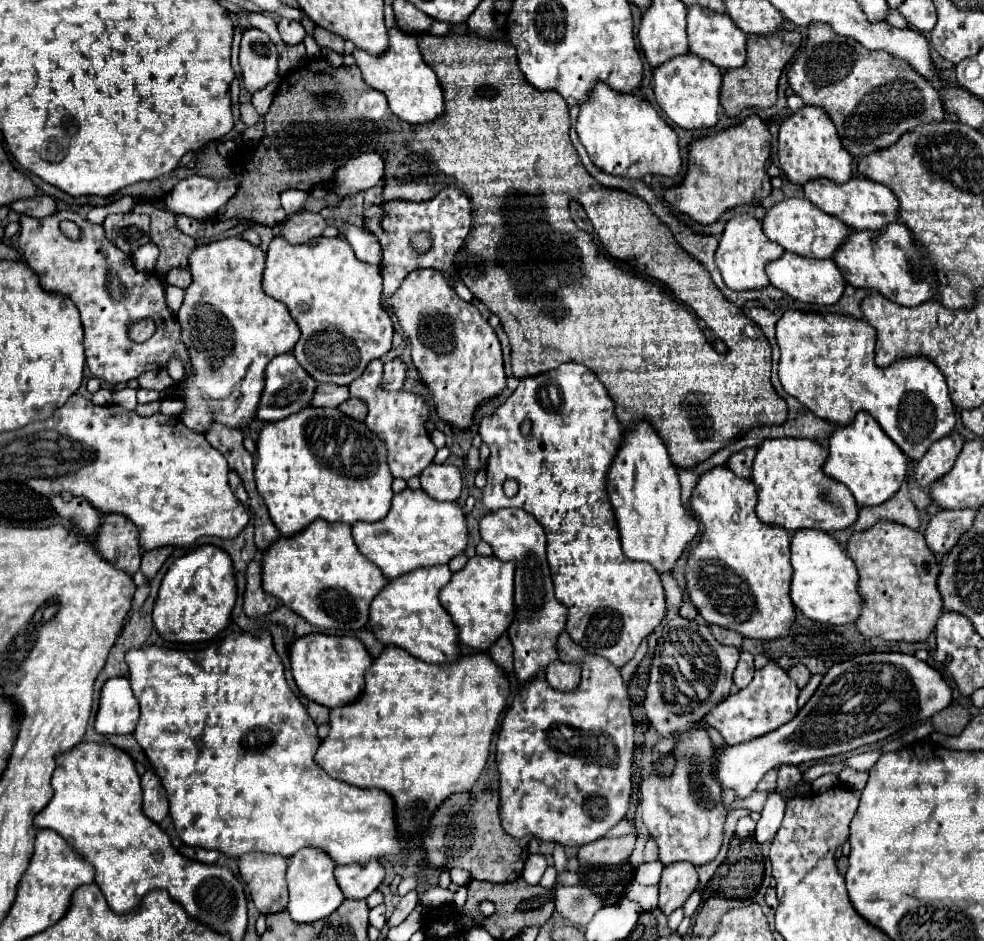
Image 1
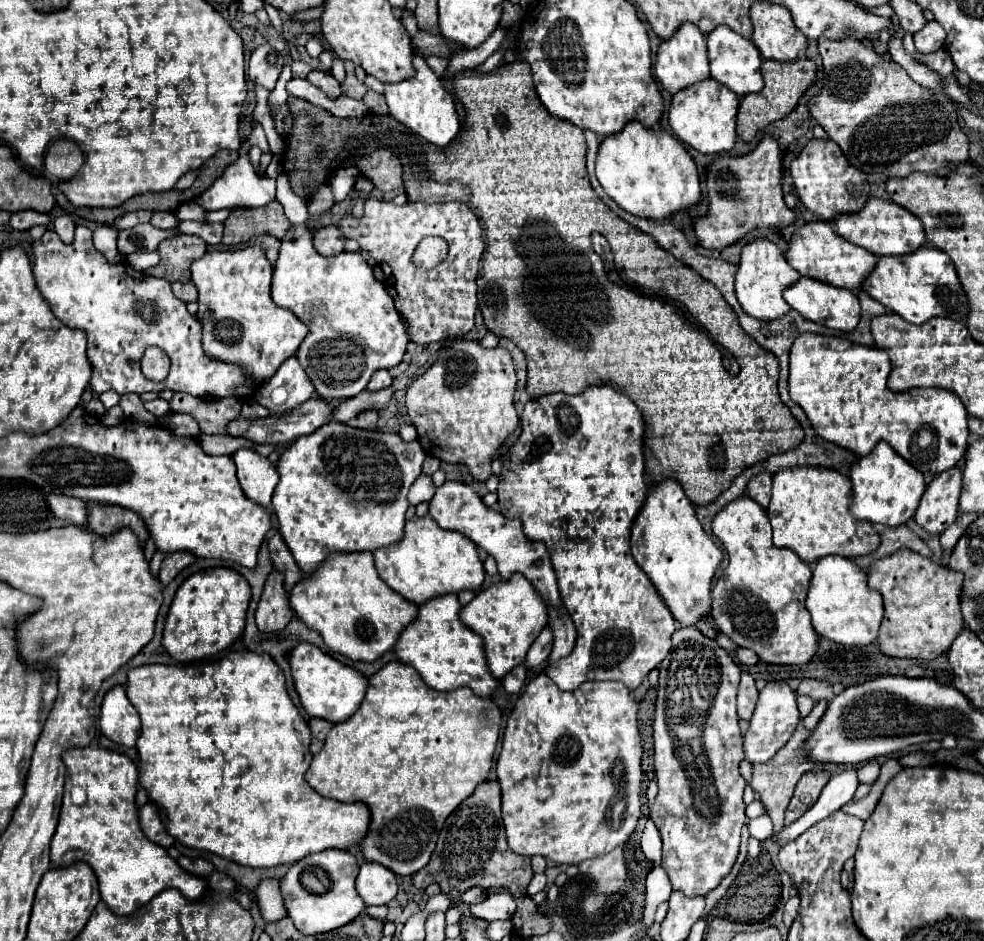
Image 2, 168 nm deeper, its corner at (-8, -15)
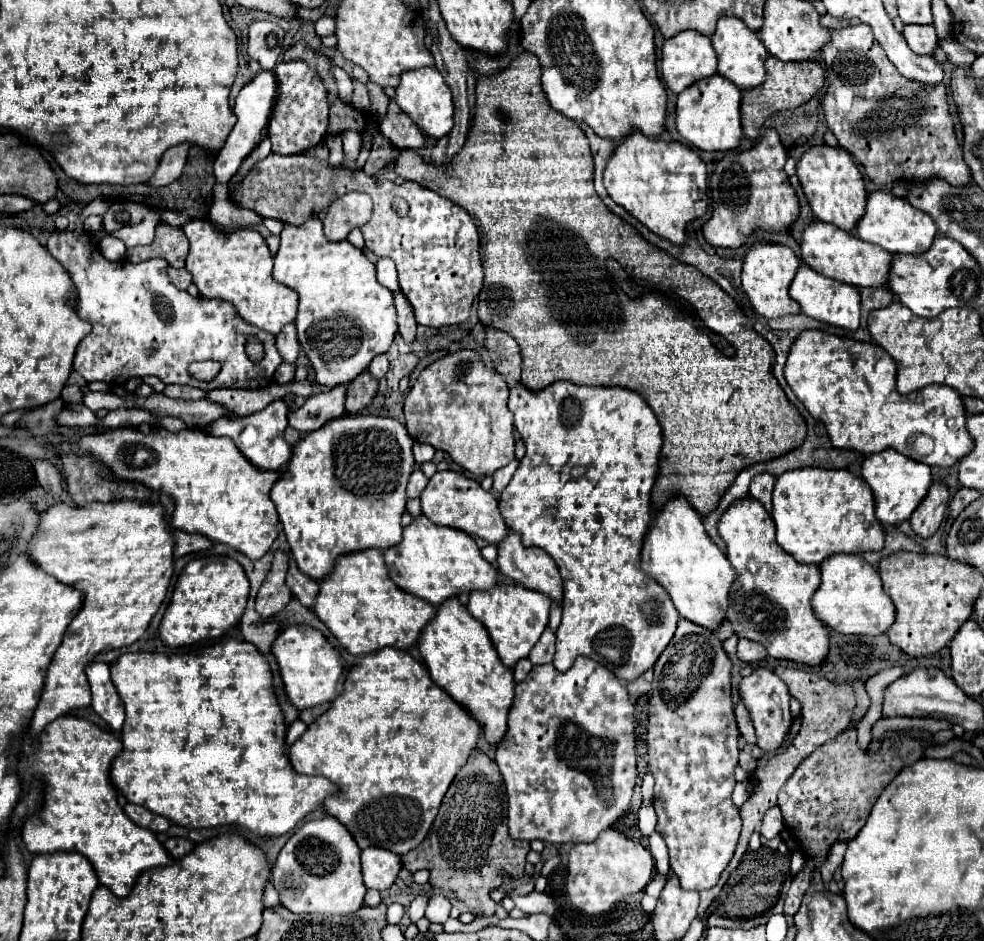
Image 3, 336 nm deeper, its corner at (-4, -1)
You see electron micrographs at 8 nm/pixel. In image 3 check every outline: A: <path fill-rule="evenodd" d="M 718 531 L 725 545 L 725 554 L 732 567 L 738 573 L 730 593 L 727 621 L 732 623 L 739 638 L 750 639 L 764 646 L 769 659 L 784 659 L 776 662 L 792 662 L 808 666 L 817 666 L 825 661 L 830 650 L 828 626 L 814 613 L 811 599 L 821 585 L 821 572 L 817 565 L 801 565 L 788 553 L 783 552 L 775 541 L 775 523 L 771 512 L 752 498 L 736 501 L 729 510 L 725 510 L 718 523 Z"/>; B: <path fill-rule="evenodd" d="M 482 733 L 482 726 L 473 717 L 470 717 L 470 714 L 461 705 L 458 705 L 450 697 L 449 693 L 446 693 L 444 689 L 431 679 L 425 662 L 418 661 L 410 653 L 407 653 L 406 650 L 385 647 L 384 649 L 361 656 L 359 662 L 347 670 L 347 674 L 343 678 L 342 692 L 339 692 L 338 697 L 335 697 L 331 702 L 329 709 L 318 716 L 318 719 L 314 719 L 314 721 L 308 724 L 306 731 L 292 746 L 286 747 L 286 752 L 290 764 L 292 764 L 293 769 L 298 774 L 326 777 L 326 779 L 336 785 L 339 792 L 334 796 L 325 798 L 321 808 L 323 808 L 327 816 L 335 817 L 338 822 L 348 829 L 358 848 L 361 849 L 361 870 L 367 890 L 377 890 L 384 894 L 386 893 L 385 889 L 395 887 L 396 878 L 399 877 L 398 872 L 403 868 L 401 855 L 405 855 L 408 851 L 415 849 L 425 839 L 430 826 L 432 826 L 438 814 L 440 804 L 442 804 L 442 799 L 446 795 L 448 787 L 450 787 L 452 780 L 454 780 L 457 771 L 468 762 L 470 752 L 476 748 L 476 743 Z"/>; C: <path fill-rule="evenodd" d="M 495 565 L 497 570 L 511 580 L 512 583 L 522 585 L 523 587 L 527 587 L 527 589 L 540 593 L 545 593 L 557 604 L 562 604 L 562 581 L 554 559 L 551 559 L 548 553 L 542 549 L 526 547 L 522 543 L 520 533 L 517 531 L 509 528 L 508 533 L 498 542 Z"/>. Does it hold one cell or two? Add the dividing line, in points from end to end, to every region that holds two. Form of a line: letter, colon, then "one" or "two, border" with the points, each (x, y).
A: one
B: two, border (361, 850), (370, 846), (380, 846), (388, 848), (400, 856)
C: one

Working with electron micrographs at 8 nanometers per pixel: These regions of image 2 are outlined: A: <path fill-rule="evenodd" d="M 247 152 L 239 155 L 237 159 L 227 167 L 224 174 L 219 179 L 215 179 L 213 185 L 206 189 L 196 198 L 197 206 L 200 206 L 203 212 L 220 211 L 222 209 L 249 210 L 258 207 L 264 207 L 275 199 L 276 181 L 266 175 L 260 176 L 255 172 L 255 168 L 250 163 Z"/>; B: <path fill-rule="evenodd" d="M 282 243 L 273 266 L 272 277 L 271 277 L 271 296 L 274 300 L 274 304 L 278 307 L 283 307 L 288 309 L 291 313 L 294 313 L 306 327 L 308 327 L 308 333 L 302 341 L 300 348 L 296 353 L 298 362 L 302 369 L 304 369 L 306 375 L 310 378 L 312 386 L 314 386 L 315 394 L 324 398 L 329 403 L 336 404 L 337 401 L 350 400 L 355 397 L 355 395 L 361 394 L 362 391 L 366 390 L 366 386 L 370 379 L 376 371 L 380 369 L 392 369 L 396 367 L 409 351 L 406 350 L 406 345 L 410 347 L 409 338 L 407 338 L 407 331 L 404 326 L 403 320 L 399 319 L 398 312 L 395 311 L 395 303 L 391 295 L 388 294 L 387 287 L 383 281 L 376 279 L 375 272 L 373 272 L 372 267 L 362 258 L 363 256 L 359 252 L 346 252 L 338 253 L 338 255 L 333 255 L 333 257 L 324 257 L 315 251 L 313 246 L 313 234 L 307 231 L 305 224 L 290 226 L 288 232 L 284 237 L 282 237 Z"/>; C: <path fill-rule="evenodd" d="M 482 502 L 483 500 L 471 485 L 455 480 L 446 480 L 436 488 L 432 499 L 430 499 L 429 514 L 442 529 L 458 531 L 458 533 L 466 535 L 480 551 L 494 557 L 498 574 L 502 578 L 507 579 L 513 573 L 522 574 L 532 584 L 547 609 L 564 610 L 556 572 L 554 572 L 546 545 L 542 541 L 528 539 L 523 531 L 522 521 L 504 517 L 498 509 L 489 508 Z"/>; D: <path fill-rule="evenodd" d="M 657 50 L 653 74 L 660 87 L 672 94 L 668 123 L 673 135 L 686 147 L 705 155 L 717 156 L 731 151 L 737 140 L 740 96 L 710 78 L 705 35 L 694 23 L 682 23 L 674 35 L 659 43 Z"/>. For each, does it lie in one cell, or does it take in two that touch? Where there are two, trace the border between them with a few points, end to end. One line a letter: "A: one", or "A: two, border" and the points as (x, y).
A: one
B: one
C: one
D: two, border (709, 78), (704, 78), (691, 85), (682, 87), (672, 94)

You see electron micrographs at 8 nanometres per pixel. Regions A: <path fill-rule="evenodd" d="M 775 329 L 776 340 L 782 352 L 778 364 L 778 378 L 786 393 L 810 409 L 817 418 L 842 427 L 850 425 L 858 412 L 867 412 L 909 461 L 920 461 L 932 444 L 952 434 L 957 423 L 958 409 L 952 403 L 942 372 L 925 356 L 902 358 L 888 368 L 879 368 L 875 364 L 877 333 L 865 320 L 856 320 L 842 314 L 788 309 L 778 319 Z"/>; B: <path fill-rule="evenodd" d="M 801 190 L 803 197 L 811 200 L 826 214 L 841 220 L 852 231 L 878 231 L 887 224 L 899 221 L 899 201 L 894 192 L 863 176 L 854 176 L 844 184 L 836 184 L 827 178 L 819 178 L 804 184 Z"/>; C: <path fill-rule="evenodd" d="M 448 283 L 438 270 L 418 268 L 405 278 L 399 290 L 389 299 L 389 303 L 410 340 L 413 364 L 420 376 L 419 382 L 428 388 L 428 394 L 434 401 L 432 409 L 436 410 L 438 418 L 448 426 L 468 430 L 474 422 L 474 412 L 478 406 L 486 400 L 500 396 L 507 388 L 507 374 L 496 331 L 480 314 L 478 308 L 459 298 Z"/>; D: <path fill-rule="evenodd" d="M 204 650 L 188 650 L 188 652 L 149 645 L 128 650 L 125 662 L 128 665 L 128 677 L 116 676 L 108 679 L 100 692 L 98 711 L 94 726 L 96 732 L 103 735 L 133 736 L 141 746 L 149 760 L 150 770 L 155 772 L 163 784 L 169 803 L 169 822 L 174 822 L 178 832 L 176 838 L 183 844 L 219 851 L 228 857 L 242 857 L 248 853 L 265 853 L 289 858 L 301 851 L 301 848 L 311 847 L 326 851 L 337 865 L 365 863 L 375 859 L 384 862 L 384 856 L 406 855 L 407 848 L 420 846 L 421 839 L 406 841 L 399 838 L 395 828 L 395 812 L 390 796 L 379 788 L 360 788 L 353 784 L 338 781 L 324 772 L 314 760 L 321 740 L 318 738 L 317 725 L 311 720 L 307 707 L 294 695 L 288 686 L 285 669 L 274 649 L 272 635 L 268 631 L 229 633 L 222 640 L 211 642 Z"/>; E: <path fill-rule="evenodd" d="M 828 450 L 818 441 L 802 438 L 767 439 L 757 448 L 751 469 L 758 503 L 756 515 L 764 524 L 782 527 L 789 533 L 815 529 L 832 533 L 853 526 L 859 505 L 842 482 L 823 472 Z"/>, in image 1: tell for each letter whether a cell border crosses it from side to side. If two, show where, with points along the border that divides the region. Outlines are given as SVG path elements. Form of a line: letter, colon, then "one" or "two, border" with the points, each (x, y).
A: one
B: one
C: one
D: two, border (128, 677), (131, 691), (139, 703), (138, 719), (133, 733)
E: one

